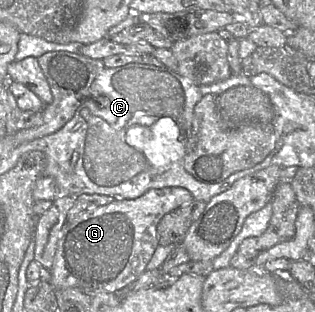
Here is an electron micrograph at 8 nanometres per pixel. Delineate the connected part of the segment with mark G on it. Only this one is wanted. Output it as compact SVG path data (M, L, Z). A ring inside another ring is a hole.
M182 187L155 188L135 199L115 199L107 205L82 212L73 222L65 222L60 231L48 282L55 291L78 288L93 292L120 292L146 270L159 246L157 226L162 217L192 200L193 195Z

